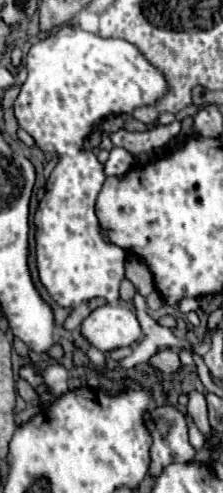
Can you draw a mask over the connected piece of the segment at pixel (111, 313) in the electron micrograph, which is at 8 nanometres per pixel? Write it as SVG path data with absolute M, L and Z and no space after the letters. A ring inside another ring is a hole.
M105 304L95 308L83 320L81 332L101 352L131 346L143 334L135 310L127 304Z

